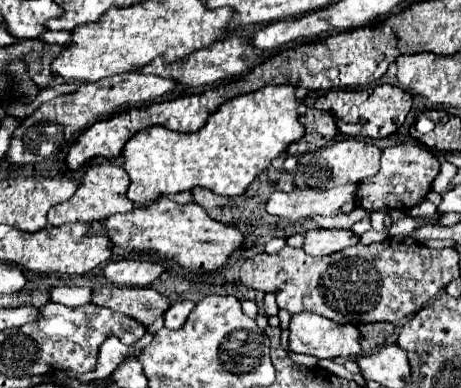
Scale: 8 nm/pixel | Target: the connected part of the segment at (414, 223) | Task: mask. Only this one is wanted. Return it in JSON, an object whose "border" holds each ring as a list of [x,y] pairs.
{"border":[[[440,213],[430,215],[430,217],[410,217],[404,215],[400,221],[394,221],[392,227],[388,229],[388,235],[410,235],[414,229],[422,227],[422,225],[436,225],[440,219]]]}

